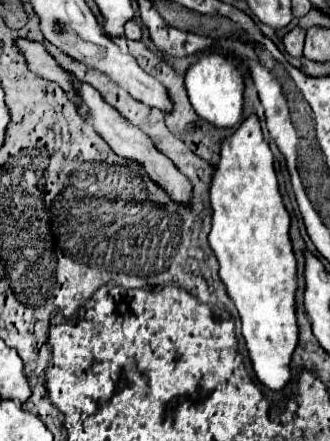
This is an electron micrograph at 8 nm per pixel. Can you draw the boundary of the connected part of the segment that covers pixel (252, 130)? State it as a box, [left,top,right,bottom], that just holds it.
[209,116,299,392]

